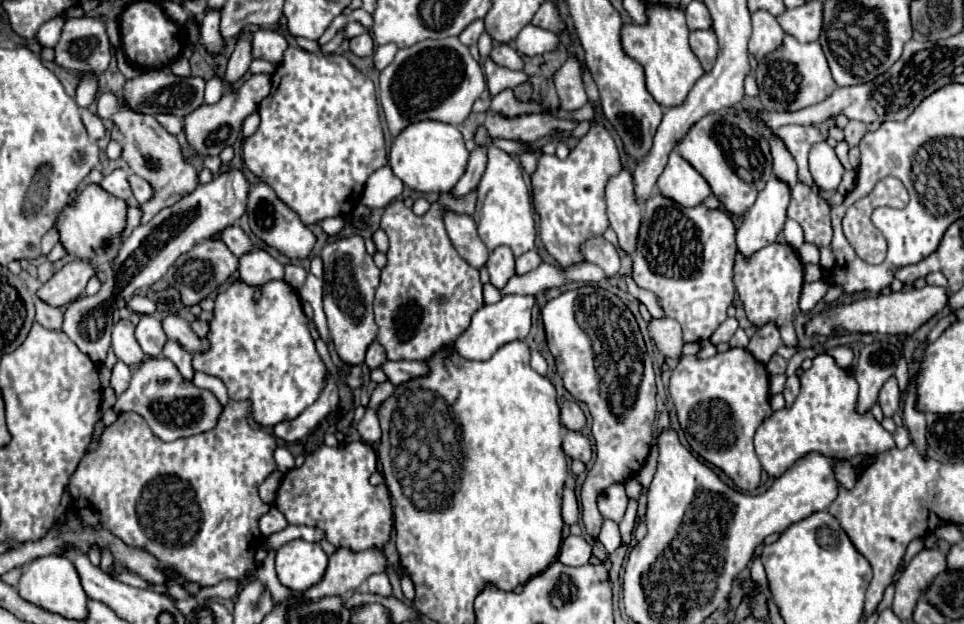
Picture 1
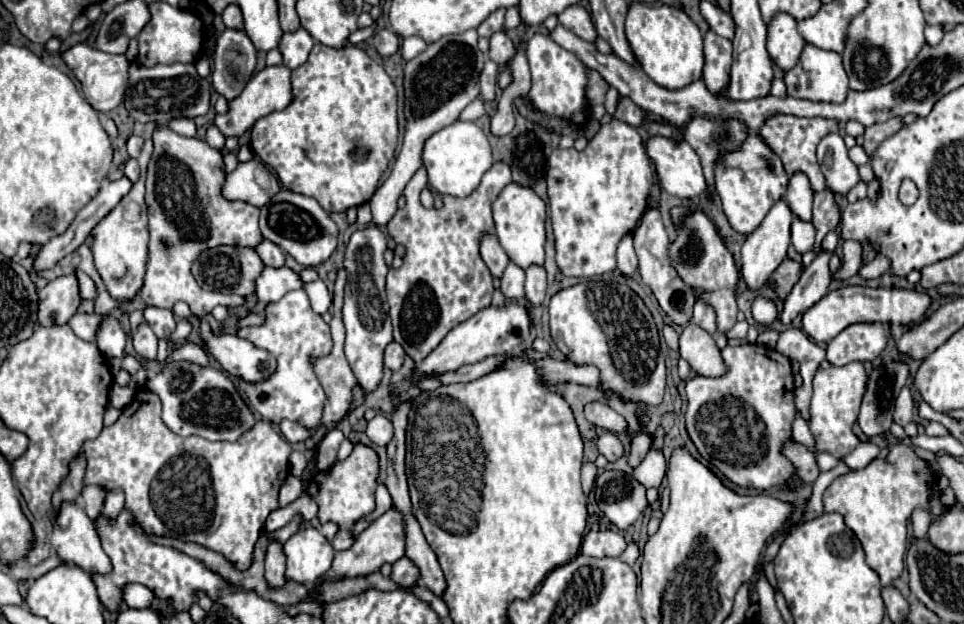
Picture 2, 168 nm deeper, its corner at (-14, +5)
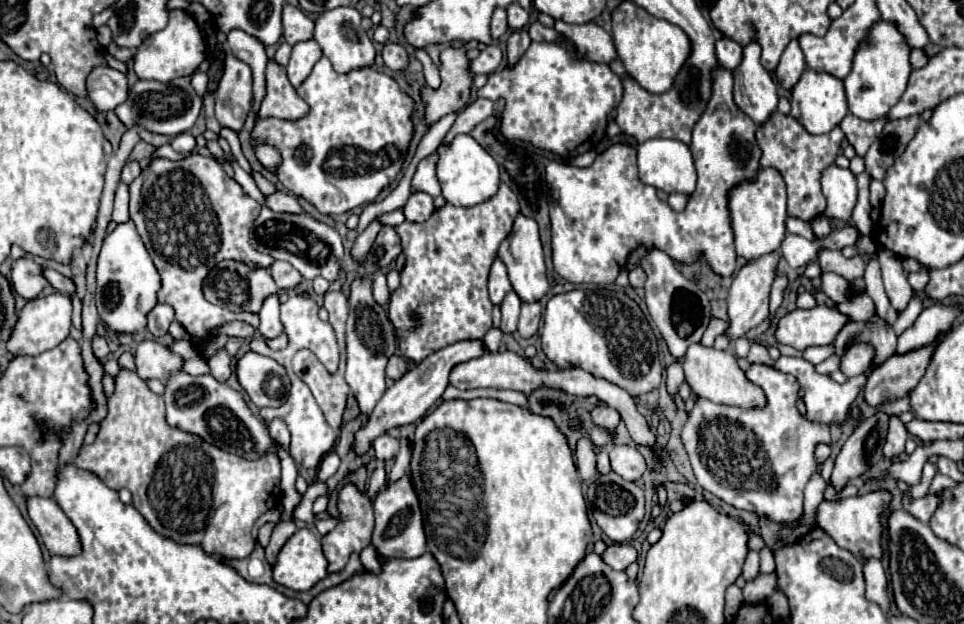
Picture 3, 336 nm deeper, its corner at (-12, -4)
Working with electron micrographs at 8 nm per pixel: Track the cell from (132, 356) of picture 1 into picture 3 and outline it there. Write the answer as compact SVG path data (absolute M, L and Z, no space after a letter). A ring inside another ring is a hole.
M143 340L137 346L135 354L135 364L137 364L137 374L147 380L147 378L167 378L173 372L177 372L183 364L183 358L169 352L167 346L157 344L155 340Z

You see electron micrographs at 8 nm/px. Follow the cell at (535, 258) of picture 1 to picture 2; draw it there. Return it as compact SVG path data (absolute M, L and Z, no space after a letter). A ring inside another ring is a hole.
M529 267L527 269L527 281L525 281L525 299L529 305L537 307L545 299L545 289L547 289L547 279L545 279L545 269L543 267Z

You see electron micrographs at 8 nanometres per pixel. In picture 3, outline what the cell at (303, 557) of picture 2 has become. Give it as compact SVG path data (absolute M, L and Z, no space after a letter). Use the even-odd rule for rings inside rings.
M301 528L281 548L273 578L287 588L303 592L327 576L327 566L321 538L309 528Z

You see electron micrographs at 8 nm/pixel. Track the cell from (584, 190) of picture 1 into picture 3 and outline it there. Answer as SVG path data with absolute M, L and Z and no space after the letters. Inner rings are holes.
M715 66L711 72L711 98L693 128L693 140L689 144L695 168L697 168L697 190L689 196L689 204L683 212L673 212L667 202L661 202L655 196L655 188L647 186L637 176L637 150L631 144L617 142L601 152L595 162L587 168L575 168L567 162L551 160L547 164L547 186L549 186L549 214L551 214L551 236L553 236L553 266L555 272L571 284L613 284L617 274L627 262L627 256L633 248L643 244L645 248L657 246L667 252L673 260L691 262L699 254L705 254L713 272L721 276L731 276L735 270L735 246L733 232L727 210L729 190L743 182L751 180L759 170L761 150L755 142L755 122L745 116L733 102L733 74L725 66Z

